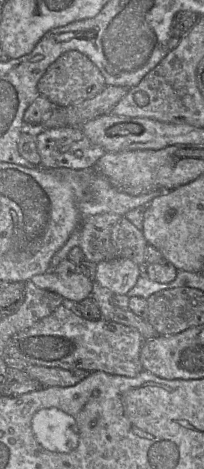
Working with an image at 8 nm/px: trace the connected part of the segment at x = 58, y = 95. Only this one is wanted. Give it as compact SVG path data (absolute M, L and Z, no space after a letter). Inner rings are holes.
M76 50L63 53L46 70L38 82L39 94L48 98L54 107L68 107L100 93L106 86L98 67L84 54Z

